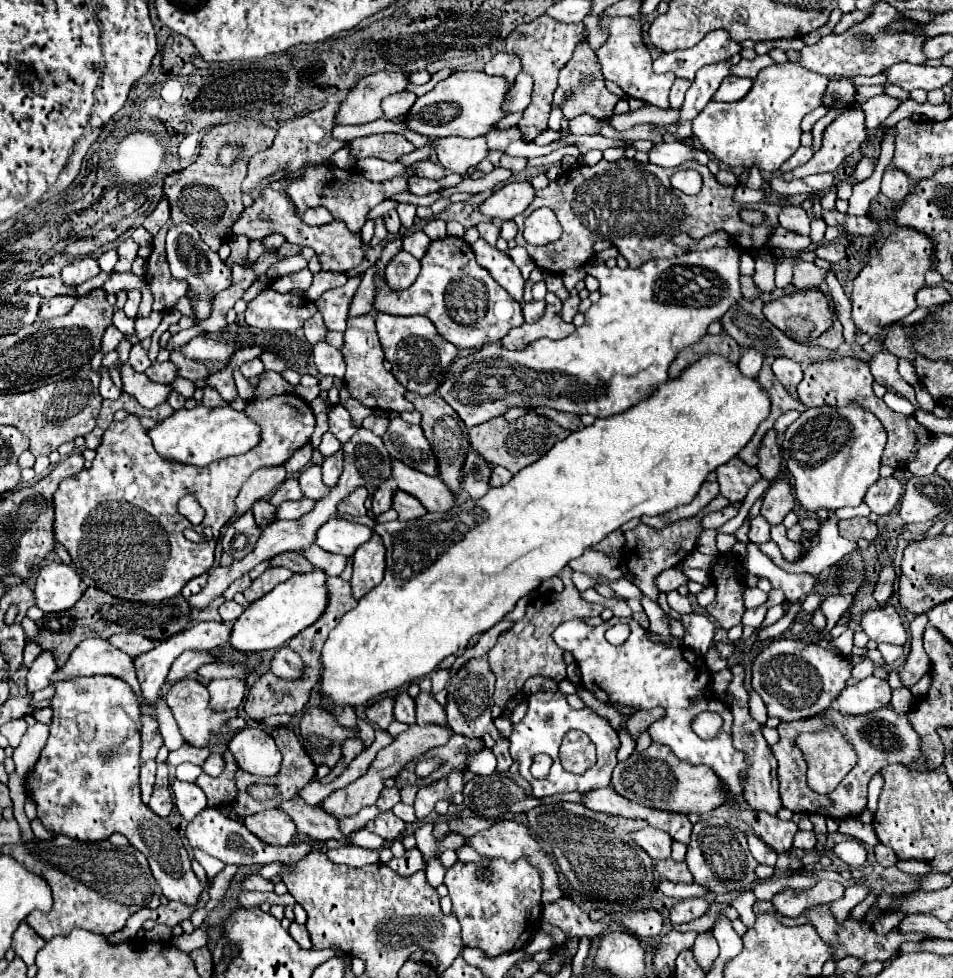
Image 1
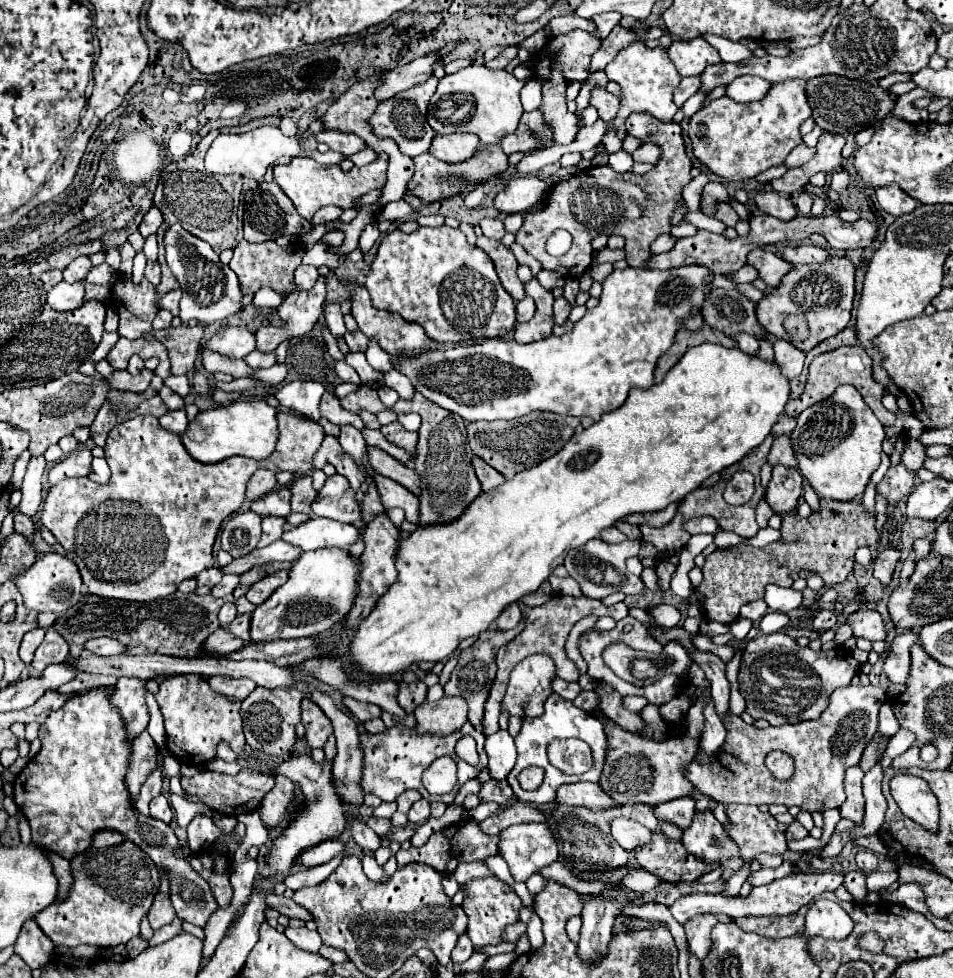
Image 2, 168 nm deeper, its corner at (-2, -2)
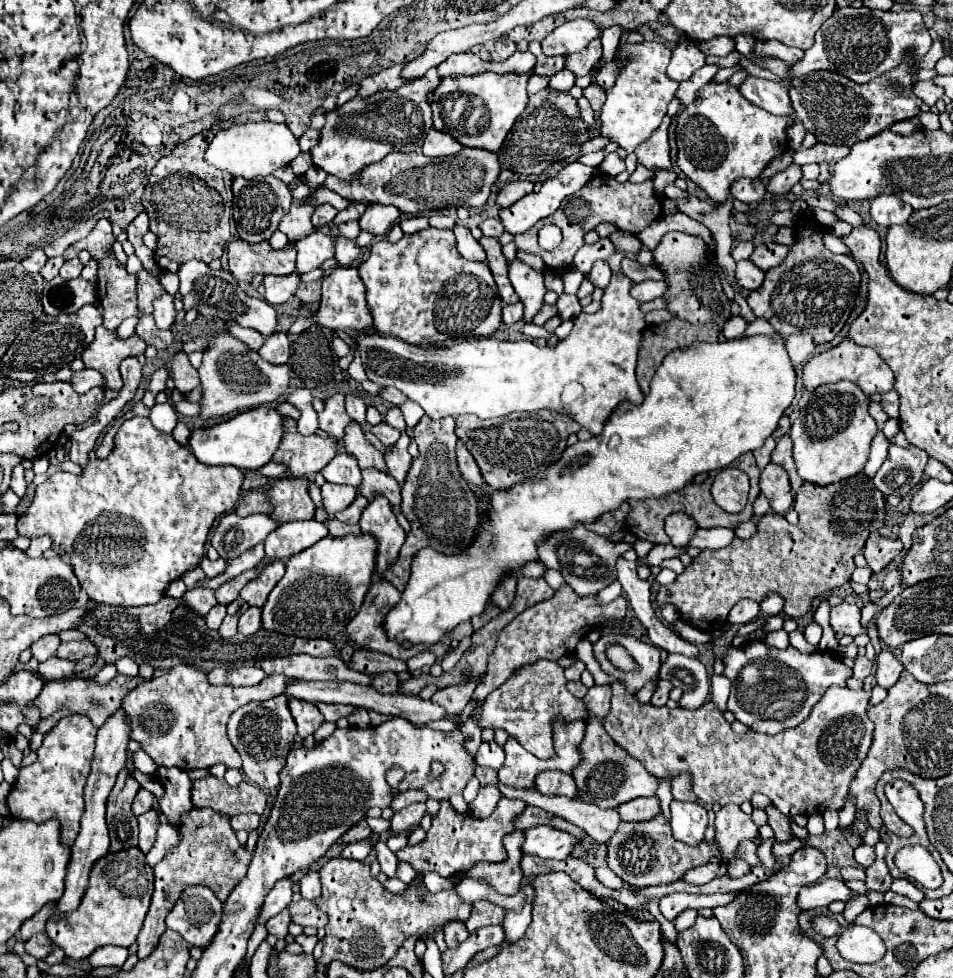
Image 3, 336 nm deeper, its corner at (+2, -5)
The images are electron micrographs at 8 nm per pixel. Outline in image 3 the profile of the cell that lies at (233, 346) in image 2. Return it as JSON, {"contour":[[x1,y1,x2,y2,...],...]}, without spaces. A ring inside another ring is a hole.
{"contour":[[232,324,232,326,228,328,228,332,230,332,232,336,238,336,238,340,242,340,244,344,248,344,248,346,254,348,254,350,258,350,258,348,264,344,264,336,262,336,258,330,254,330,254,328,244,328,244,326]]}

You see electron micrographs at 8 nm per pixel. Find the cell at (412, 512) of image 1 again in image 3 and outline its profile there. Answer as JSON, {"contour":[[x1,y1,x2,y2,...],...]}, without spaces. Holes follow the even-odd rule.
{"contour":[[368,468,362,470,362,484,360,484,360,494,368,500,372,500,374,494,382,494,390,500,392,506,400,506,400,484,382,470,376,468]]}

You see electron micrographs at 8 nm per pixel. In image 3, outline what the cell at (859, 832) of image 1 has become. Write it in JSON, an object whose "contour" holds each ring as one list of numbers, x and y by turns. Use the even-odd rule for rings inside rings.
{"contour":[[864,844,864,846,860,846,860,848,854,850,854,858,858,860,860,866,868,868,874,862,874,848,868,846,868,844]]}

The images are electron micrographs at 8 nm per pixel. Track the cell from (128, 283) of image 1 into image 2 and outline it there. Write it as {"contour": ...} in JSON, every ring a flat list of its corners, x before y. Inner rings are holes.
{"contour":[[102,263,102,265,98,265,98,267,92,267,92,271,86,275,86,281,90,281,90,283,94,283,94,285,102,285,102,287,110,289,110,287,114,285,116,277,118,277,118,275,116,275,116,271,114,271,110,265]]}

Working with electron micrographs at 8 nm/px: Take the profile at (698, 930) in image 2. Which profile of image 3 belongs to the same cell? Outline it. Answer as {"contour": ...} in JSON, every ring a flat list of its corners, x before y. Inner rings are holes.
{"contour":[[684,910,684,912,680,912,680,916,676,916,676,920,672,920,672,924,678,932,682,932,682,930,690,928,690,924,694,924,696,916,698,916,696,910]]}

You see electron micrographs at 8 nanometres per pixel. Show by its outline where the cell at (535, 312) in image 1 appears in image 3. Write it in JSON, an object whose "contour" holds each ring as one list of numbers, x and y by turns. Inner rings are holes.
{"contour":[[518,302,518,304,508,304,508,306,502,308,502,322,504,322,504,324,514,324,514,322,518,322,518,320,522,318,522,314,524,314,522,302]]}

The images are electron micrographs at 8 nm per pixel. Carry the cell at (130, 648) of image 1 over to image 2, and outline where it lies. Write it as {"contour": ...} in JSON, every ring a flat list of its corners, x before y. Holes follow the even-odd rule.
{"contour":[[100,637,94,641,86,643,86,651,96,653,96,655,122,655,126,651,126,647,112,637]]}

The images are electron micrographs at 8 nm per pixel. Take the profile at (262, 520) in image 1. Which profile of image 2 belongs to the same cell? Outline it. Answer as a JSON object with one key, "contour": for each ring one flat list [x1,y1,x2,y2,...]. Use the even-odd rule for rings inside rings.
{"contour":[[276,515,262,517,262,539,260,539,258,547,266,547,266,545,274,543,276,539,280,539,284,523,286,523,284,517,276,517]]}

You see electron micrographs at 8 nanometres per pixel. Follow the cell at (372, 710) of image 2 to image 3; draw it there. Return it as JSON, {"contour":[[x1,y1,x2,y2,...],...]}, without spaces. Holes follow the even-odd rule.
{"contour":[[318,702,316,706,322,712,324,720,332,720,332,722,336,722,340,716,350,716,352,710,354,710,348,704,324,704,324,702]]}

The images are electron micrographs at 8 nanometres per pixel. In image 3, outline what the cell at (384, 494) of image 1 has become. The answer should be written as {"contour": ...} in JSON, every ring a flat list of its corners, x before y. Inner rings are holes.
{"contour":[[358,494,356,500,354,500,346,510,342,510,342,512,336,514,336,518,342,520,342,522,346,522,346,524,356,524,356,522,360,520,360,514,362,514,362,510,366,508,366,504,368,504,368,500]]}

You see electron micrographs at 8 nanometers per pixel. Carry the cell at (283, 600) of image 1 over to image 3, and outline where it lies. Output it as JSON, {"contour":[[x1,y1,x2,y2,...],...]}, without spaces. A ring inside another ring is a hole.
{"contour":[[348,534,342,538,326,536,324,540,318,540,318,544,306,548,306,552,298,552,290,556,286,562,286,574,274,586,274,590,268,596,268,602,262,608,262,626,288,636,324,638,334,644,338,638,338,644,340,644,340,634,344,632,346,624,358,614,364,602,364,596,372,584,372,574,376,568,376,552,378,552,378,544,374,536]]}

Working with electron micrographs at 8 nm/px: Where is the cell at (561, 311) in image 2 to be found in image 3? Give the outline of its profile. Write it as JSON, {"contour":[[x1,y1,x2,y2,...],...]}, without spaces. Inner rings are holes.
{"contour":[[544,304,542,306,542,310,538,312,538,316,534,316,534,324,536,326,544,326,544,322,548,320,548,318,552,318,552,316,556,316,558,314,558,310,556,310,556,306,548,306,548,304]]}

